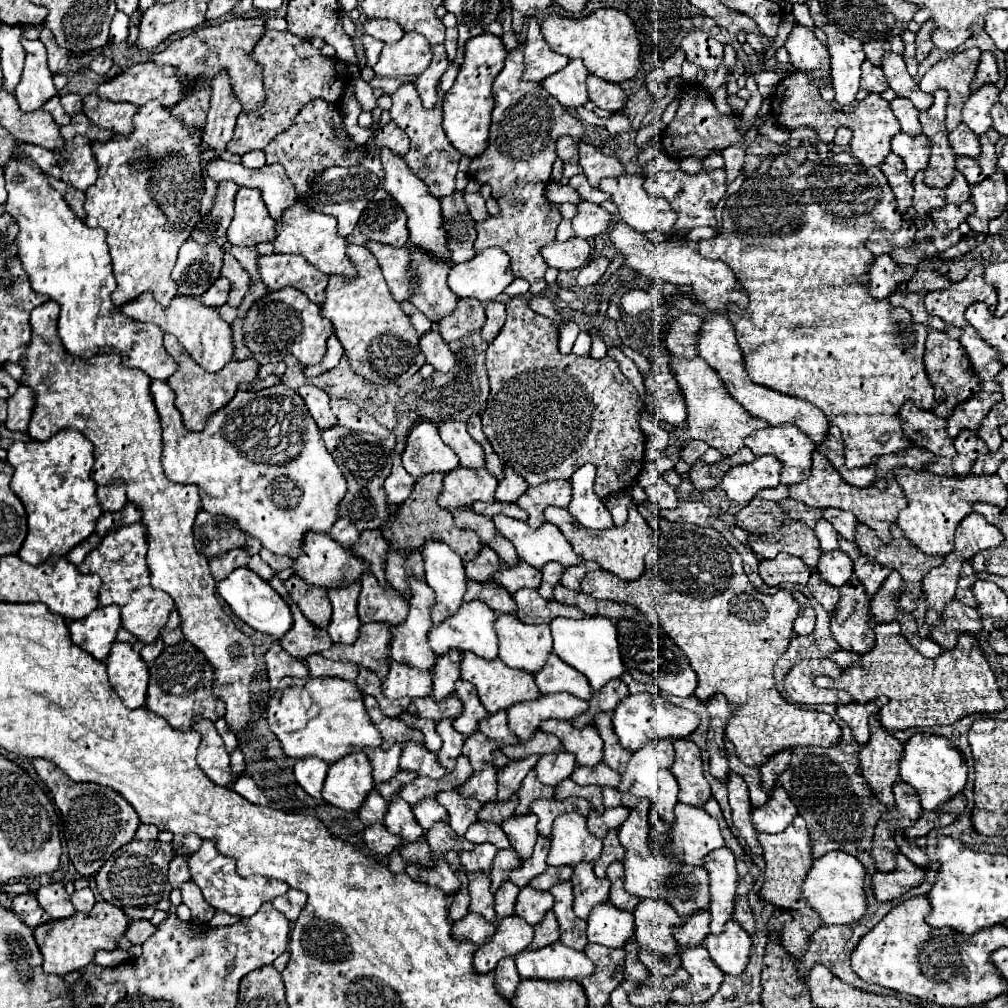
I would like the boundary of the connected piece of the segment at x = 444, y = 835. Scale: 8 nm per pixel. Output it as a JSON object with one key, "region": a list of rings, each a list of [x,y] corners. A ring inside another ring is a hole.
{"region":[[[448,822],[434,824],[434,828],[430,828],[426,832],[426,840],[428,840],[430,850],[432,850],[432,862],[438,862],[440,856],[444,856],[450,850],[454,850],[454,852],[474,850],[474,844],[468,842],[466,838],[458,838]]]}

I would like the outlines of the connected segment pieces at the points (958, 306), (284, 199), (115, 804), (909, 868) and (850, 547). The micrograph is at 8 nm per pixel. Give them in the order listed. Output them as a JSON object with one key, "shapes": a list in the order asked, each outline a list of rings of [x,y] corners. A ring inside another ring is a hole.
{"shapes":[[[[986,266],[972,268],[962,282],[956,282],[946,290],[928,292],[924,298],[926,310],[932,316],[942,318],[944,322],[956,328],[968,326],[964,312],[974,302],[984,302],[990,310],[994,310],[998,294],[996,294],[996,288],[984,280],[984,270]]],[[[214,160],[208,168],[210,176],[214,180],[234,180],[238,186],[254,186],[262,192],[264,204],[270,208],[270,216],[276,222],[282,222],[284,210],[296,204],[296,190],[294,184],[290,184],[284,168],[280,164],[274,166],[262,166],[258,170],[250,170],[242,164],[232,164],[224,160]]],[[[32,760],[32,764],[38,776],[50,788],[54,796],[54,804],[62,812],[64,838],[66,838],[68,854],[70,854],[74,868],[84,878],[96,874],[102,868],[102,864],[118,848],[122,848],[134,838],[140,826],[138,814],[116,792],[110,792],[108,788],[102,788],[100,784],[74,784],[60,768],[54,768],[54,764],[50,764],[48,760]]],[[[898,854],[896,860],[898,860],[896,872],[874,874],[872,886],[874,886],[874,894],[880,902],[896,900],[904,892],[908,892],[914,886],[920,886],[926,880],[926,872],[920,866],[916,866],[914,862],[910,862],[904,854]]],[[[838,538],[840,542],[840,550],[846,552],[850,556],[850,560],[854,562],[854,576],[862,582],[862,586],[866,588],[866,592],[870,596],[874,596],[878,592],[878,588],[882,586],[882,582],[888,578],[888,574],[892,572],[890,566],[882,566],[878,562],[872,562],[868,560],[858,548],[856,548],[856,542],[848,542],[848,540],[842,540]]]]}

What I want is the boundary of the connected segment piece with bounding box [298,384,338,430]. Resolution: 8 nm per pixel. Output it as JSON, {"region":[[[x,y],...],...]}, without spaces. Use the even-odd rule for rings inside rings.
{"region":[[[308,384],[308,386],[302,386],[298,390],[298,394],[304,398],[304,402],[306,402],[306,406],[308,406],[310,414],[314,416],[320,430],[326,430],[326,428],[332,428],[332,426],[338,424],[336,416],[330,410],[330,404],[328,404],[330,396],[322,388]]]}

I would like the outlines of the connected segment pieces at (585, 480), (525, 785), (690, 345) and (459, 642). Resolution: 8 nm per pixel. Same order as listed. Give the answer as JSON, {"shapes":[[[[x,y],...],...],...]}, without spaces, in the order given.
{"shapes":[[[[584,464],[572,476],[572,502],[568,512],[586,528],[608,530],[612,528],[612,516],[598,500],[594,492],[594,464]]],[[[530,770],[528,776],[526,776],[526,780],[522,782],[520,792],[518,792],[520,804],[518,804],[518,808],[514,811],[515,815],[522,816],[530,814],[530,804],[532,804],[534,800],[540,800],[540,798],[552,800],[552,798],[554,798],[554,788],[544,786],[542,782],[538,782],[536,776],[534,776],[534,770]]],[[[680,314],[668,328],[668,332],[664,334],[664,342],[670,350],[672,356],[678,358],[696,358],[696,336],[700,332],[704,324],[704,318],[700,318],[698,314]]],[[[480,600],[474,602],[464,602],[462,608],[446,620],[446,624],[434,624],[430,630],[430,648],[436,652],[436,656],[444,656],[450,650],[458,652],[472,652],[484,660],[496,660],[498,658],[498,636],[494,632],[494,622],[496,614],[494,610],[486,608]]]]}

